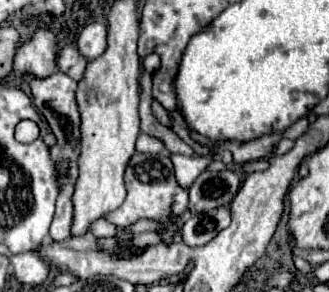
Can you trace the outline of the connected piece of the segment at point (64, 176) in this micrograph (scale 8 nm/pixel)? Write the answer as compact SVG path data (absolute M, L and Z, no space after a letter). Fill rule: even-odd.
M56 72L50 78L38 80L38 78L30 78L30 88L32 88L32 104L34 108L40 112L40 116L48 122L50 132L56 136L56 144L50 146L50 158L54 160L58 174L56 180L60 184L60 192L58 192L58 200L56 200L56 214L50 226L50 236L54 238L54 242L62 242L68 240L72 236L70 226L72 226L72 214L74 214L74 206L72 206L72 192L74 192L74 184L78 180L78 156L80 156L80 112L78 112L78 104L76 104L76 80L72 80L70 76Z

